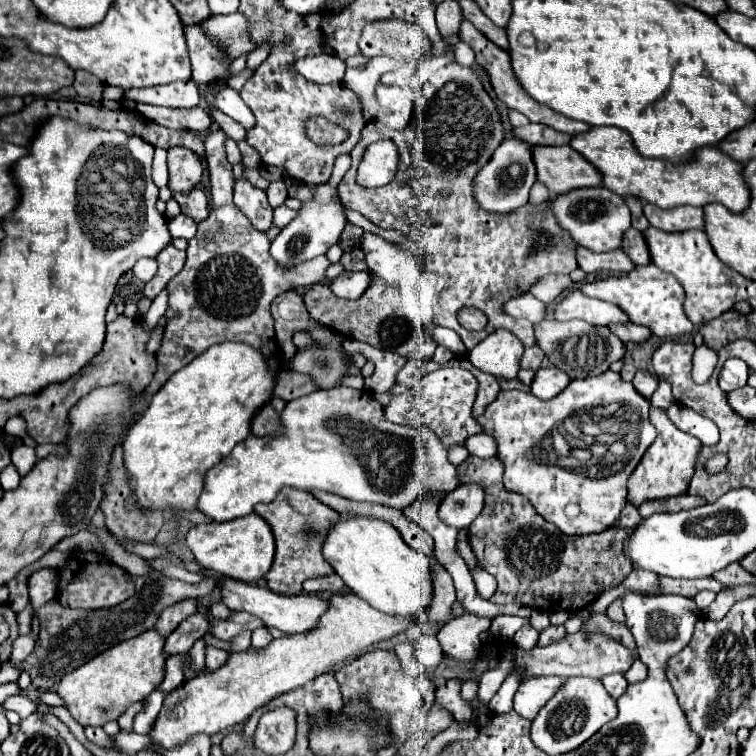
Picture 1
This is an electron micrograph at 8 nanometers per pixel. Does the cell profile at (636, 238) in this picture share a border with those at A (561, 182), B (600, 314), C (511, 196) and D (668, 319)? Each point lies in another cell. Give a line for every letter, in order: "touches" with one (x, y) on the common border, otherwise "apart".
A: apart
B: apart
C: apart
D: touches (642, 264)

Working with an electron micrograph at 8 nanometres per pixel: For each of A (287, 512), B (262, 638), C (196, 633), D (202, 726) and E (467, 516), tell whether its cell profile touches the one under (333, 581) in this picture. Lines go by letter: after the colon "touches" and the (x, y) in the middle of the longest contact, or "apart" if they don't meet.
A: touches (314, 577)
B: apart
C: apart
D: touches (336, 591)
E: apart

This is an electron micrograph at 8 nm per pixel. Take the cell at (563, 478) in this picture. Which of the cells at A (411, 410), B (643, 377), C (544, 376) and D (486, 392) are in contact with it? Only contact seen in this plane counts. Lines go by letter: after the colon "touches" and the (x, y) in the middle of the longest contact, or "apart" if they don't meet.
A: touches (478, 424)
B: touches (638, 391)
C: touches (552, 397)
D: touches (488, 403)

